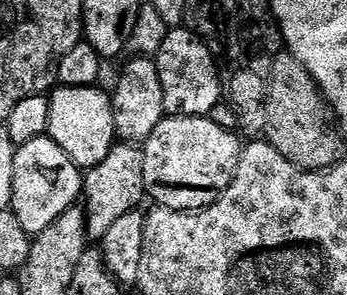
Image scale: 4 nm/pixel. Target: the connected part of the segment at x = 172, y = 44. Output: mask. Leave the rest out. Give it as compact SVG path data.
M185 27L168 30L155 56L159 83L163 83L163 103L171 117L208 117L209 112L222 104L221 75L217 58L211 55L204 41Z

